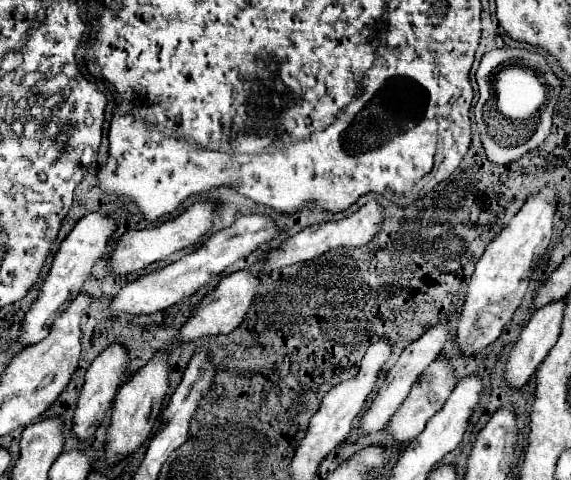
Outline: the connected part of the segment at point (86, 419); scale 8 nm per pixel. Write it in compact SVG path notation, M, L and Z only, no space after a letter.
M111 344L101 356L95 358L95 362L89 366L87 374L85 374L85 384L83 384L83 390L79 392L79 398L77 398L77 406L75 406L75 412L73 412L73 428L71 428L71 434L73 438L77 438L79 442L89 442L93 438L93 434L97 432L99 424L103 422L103 416L105 412L111 408L113 404L113 398L121 386L121 376L123 376L123 370L125 370L125 364L127 364L127 350L121 346L121 344Z

